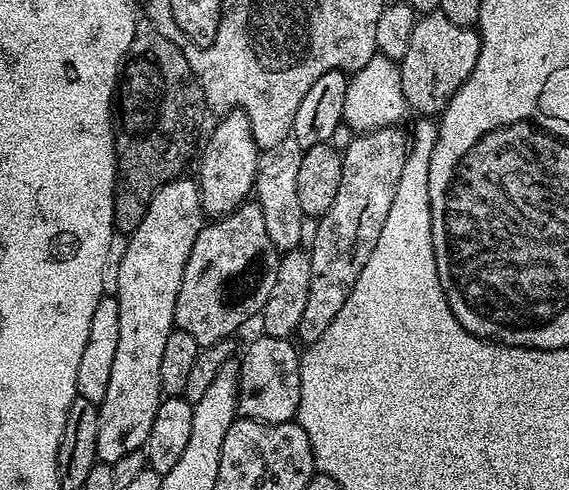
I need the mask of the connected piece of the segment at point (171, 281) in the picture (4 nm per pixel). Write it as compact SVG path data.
M187 178L174 179L153 196L141 225L137 225L137 229L129 236L121 260L117 280L121 338L117 341L117 354L113 360L113 373L109 377L105 401L98 404L97 453L98 462L101 463L116 463L129 453L144 450L149 429L153 429L153 417L161 402L161 356L165 353L165 341L169 341L169 333L175 327L175 306L177 293L181 289L181 277L185 273L189 253L197 241L197 233L205 226L199 184L194 178Z

